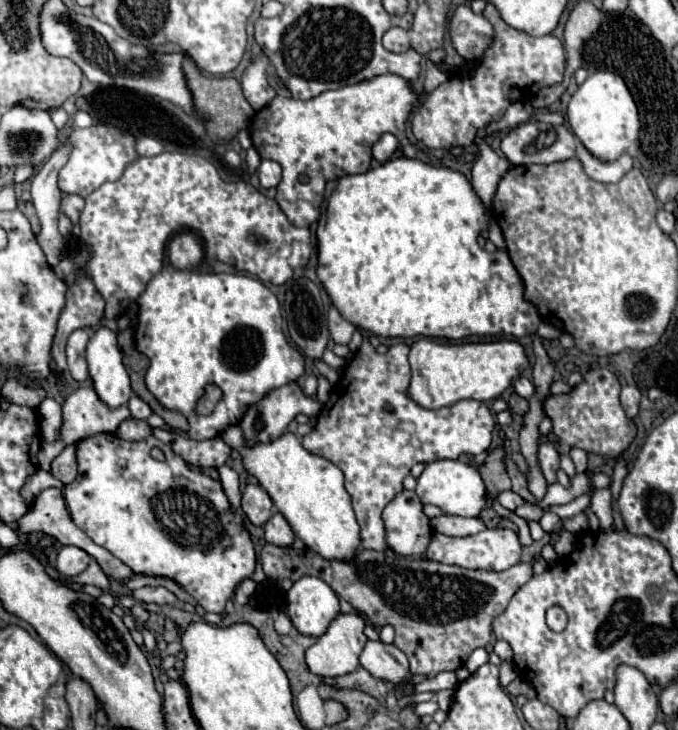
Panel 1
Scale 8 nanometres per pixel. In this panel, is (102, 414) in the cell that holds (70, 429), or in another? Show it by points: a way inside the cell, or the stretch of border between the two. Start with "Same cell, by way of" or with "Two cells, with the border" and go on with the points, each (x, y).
Same cell, by way of (90, 420), (97, 408)

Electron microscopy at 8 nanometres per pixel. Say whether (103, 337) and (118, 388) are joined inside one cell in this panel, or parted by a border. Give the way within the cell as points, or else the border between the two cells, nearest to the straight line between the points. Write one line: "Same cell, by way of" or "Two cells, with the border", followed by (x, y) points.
Same cell, by way of (98, 352), (112, 377)

